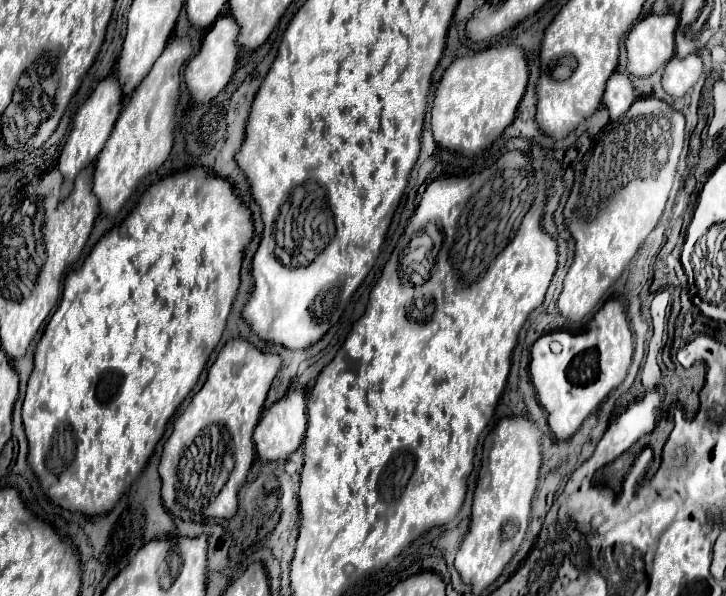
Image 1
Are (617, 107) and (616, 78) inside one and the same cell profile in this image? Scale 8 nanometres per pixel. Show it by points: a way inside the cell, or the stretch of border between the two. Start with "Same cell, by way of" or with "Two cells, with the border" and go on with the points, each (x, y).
Same cell, by way of (620, 98)

